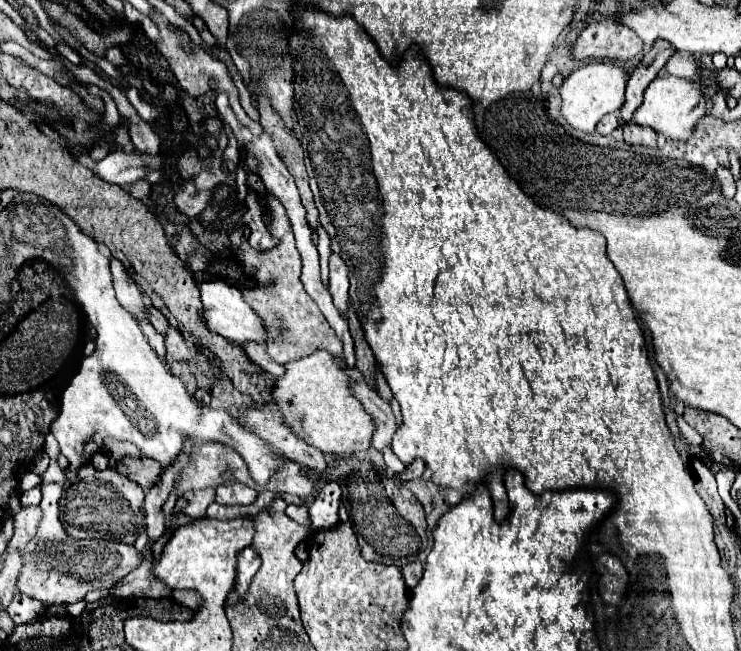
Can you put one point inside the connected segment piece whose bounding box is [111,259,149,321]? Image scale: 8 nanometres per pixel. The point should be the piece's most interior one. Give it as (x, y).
(128, 294)

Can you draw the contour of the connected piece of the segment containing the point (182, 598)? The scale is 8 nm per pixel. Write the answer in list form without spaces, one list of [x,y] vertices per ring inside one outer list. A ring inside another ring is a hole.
[[[175,590],[173,591],[173,597],[175,597],[175,599],[177,599],[177,601],[179,601],[179,603],[182,605],[185,605],[186,607],[189,607],[193,610],[199,608],[202,605],[201,596],[193,590]]]

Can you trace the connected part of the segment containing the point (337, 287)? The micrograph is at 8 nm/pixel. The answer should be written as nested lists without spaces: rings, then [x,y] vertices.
[[[333,253],[329,255],[329,291],[333,295],[335,307],[345,315],[349,307],[349,267],[341,259],[341,255]]]

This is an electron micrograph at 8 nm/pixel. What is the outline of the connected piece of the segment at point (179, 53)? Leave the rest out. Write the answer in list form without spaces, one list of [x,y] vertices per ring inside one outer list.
[[[155,13],[151,19],[157,23],[157,27],[159,27],[161,35],[163,35],[163,37],[161,37],[163,41],[157,43],[157,49],[163,53],[163,57],[167,57],[167,61],[169,61],[169,65],[171,65],[171,71],[173,71],[173,75],[177,77],[177,81],[181,83],[181,87],[183,87],[189,95],[199,97],[199,95],[203,95],[203,93],[209,91],[209,79],[215,77],[215,79],[217,79],[217,91],[227,91],[227,93],[229,93],[229,103],[231,103],[231,109],[235,111],[237,119],[239,119],[243,125],[251,127],[253,135],[259,135],[259,133],[261,133],[261,127],[259,127],[259,123],[255,123],[253,119],[249,119],[247,113],[243,111],[243,107],[241,107],[241,103],[239,103],[239,91],[237,91],[237,87],[235,87],[235,83],[233,83],[229,71],[227,71],[227,65],[221,63],[221,61],[217,61],[217,59],[213,59],[213,57],[209,57],[203,49],[199,49],[199,47],[195,47],[195,45],[193,45],[193,51],[195,51],[195,53],[193,53],[193,55],[187,55],[187,53],[181,49],[181,45],[179,45],[179,35],[177,35],[175,27],[169,25],[167,19],[165,19],[161,13]]]

